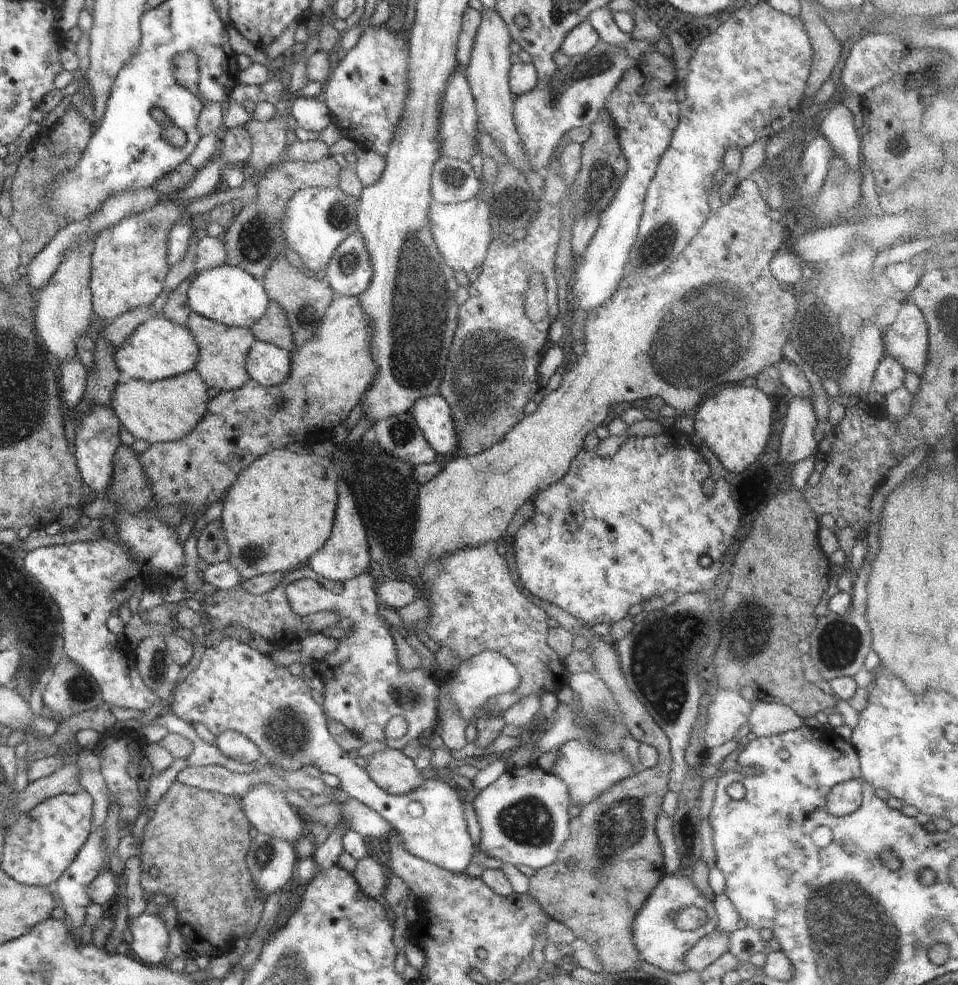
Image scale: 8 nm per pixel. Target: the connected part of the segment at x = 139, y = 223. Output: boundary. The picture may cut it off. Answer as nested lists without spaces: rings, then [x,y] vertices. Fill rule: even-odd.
[[[176,195],[163,197],[152,208],[132,214],[95,236],[92,253],[94,309],[95,314],[106,323],[126,312],[148,308],[158,298],[169,270],[168,234],[180,218],[189,218],[186,213],[189,202],[178,200]]]

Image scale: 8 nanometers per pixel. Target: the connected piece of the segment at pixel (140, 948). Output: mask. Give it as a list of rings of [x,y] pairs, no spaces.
[[[142,913],[128,925],[133,957],[144,964],[158,964],[169,955],[170,930],[158,915]]]

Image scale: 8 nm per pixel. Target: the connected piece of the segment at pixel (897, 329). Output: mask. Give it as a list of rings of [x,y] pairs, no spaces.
[[[914,302],[902,306],[896,320],[885,328],[884,348],[905,370],[912,370],[919,377],[924,372],[928,352],[927,326]]]

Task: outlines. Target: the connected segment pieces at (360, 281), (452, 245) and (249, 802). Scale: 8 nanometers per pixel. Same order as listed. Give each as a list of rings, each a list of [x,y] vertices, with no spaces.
[[[360,230],[351,233],[333,254],[322,277],[332,288],[334,295],[359,296],[366,292],[374,270]]]
[[[481,193],[471,200],[458,203],[438,204],[438,202],[431,202],[429,218],[432,239],[450,268],[468,273],[479,266],[482,267],[488,248],[493,242],[489,214],[490,207]]]
[[[260,784],[242,797],[243,810],[251,828],[274,840],[296,843],[310,831],[301,811],[287,802],[287,797],[276,786]]]

